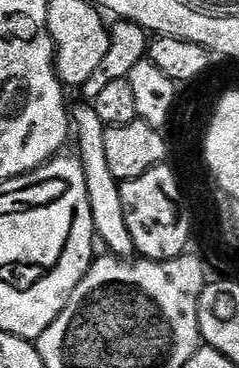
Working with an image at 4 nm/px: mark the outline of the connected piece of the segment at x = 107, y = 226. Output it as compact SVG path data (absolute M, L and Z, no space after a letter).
M81 102L78 108L72 109L71 124L75 129L75 144L77 140L77 146L81 150L79 159L87 178L87 192L93 211L93 226L96 235L100 243L102 240L115 255L125 256L121 258L132 257L136 253L136 248L126 224L125 207L121 204L121 184L111 172L111 162L107 160L107 142L105 141L107 126L96 107L89 102Z

